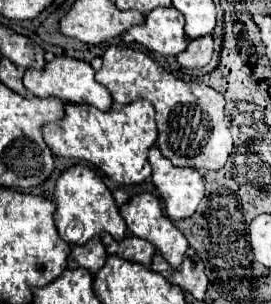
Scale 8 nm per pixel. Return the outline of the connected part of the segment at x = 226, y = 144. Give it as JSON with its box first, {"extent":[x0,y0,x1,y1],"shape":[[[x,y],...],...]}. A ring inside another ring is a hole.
{"extent":[95,46,235,172],"shape":[[[109,46],[107,48],[107,52],[103,54],[103,68],[97,72],[95,80],[111,92],[111,96],[117,104],[131,104],[133,100],[145,98],[155,106],[157,128],[159,128],[157,146],[163,152],[163,156],[169,158],[175,166],[195,168],[201,172],[219,170],[225,166],[227,158],[233,154],[235,142],[233,142],[233,136],[231,136],[231,130],[229,130],[229,124],[225,118],[225,98],[219,92],[215,92],[213,88],[209,88],[207,84],[197,84],[197,90],[195,90],[195,86],[175,78],[171,72],[161,68],[147,54],[135,52],[133,48],[123,48],[123,46]]]}

